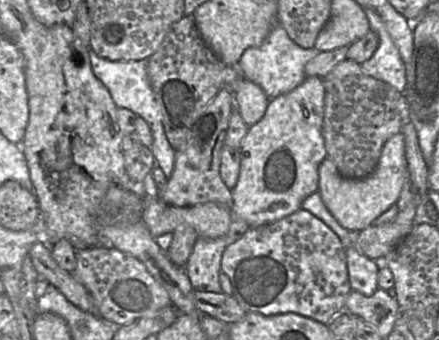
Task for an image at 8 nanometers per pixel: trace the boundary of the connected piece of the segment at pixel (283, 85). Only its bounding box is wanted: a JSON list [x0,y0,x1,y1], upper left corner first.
[237,23,319,99]

